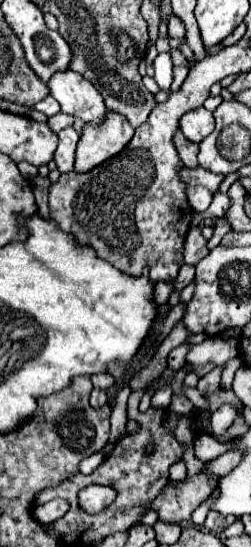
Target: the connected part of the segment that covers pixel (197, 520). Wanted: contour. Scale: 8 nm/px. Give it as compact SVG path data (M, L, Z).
M215 488L213 493L193 512L191 516L192 524L196 527L200 527L204 524L206 516L209 512L211 503L219 496L219 489Z

